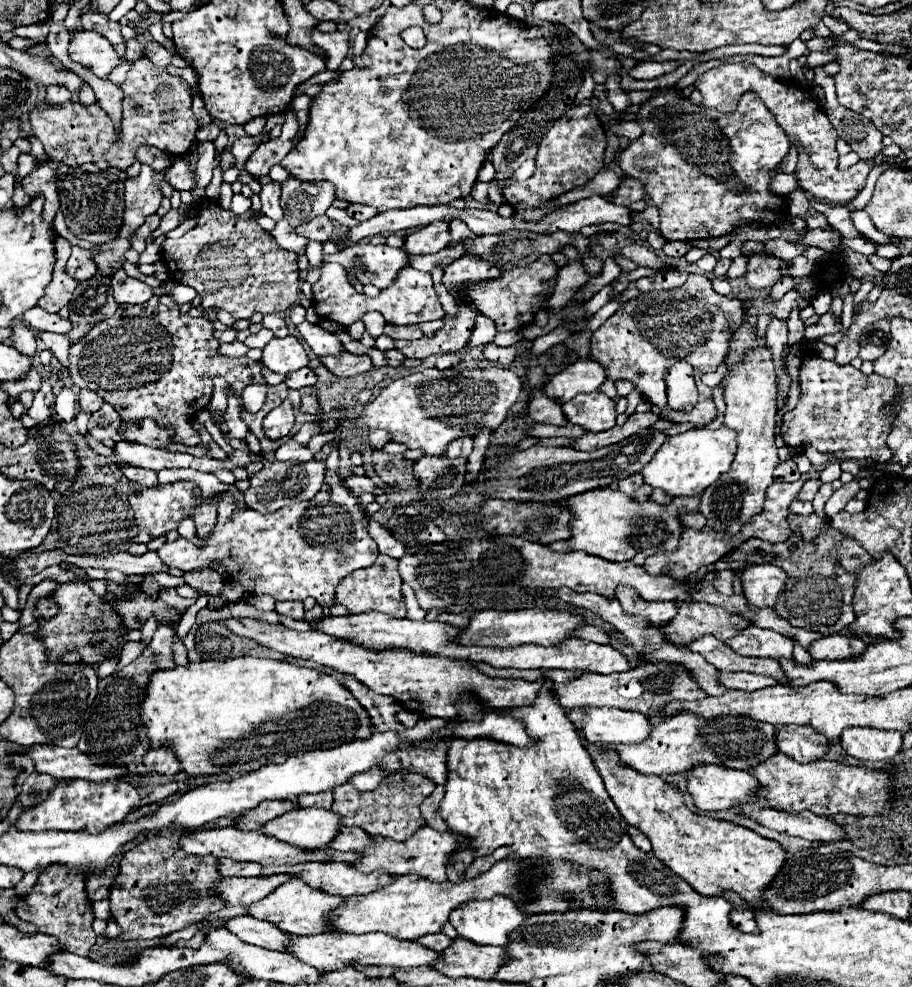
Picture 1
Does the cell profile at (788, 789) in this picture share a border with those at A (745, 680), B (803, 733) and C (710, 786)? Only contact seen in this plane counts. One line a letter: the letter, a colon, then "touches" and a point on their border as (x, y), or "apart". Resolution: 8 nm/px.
A: apart
B: touches (798, 761)
C: touches (757, 782)

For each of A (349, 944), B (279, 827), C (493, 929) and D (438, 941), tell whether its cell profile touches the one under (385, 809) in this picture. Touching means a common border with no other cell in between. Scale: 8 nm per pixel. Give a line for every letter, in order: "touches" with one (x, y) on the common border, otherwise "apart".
A: apart
B: touches (339, 817)
C: apart
D: apart

